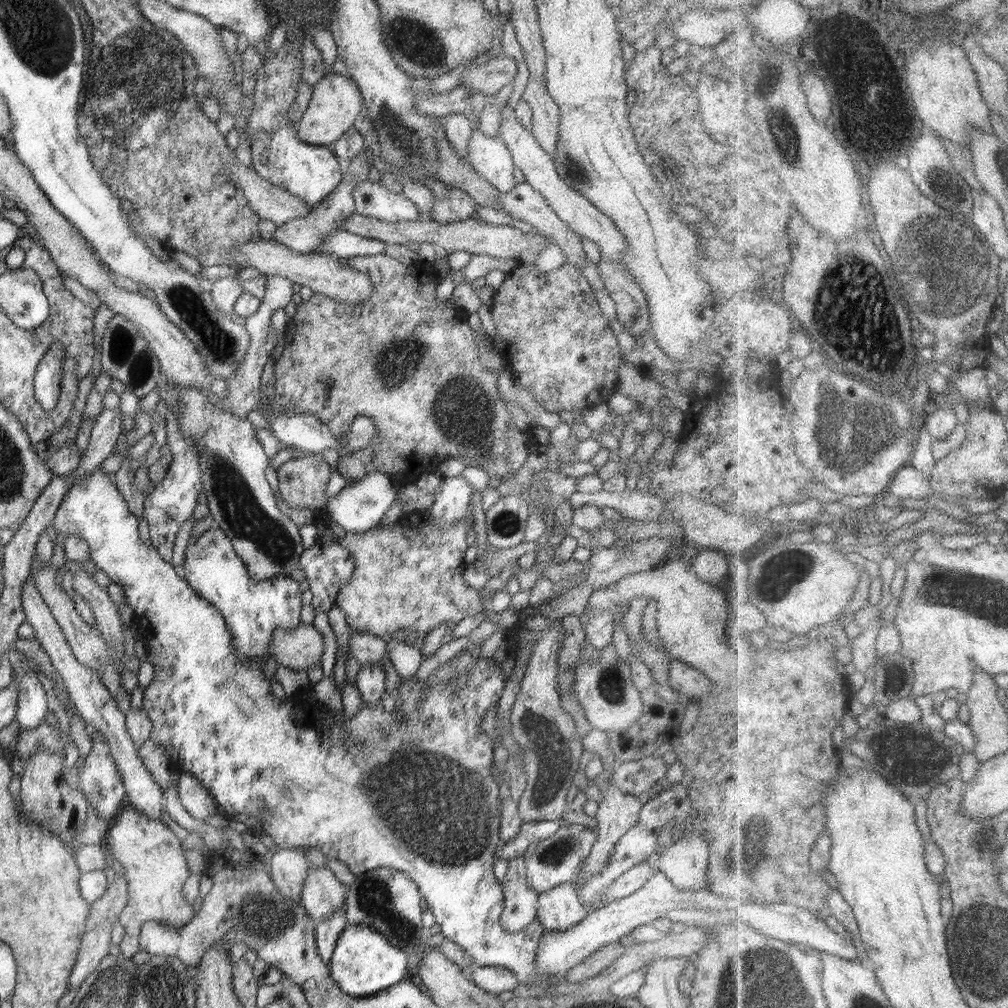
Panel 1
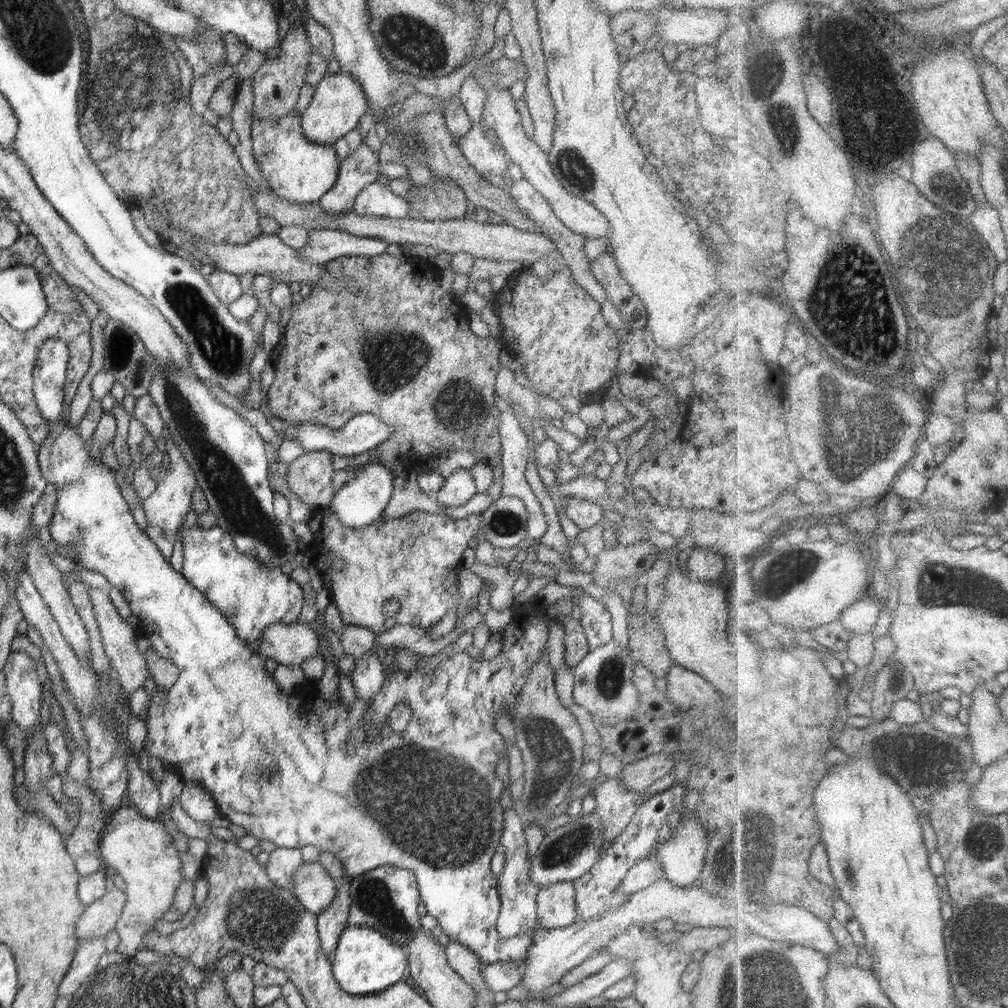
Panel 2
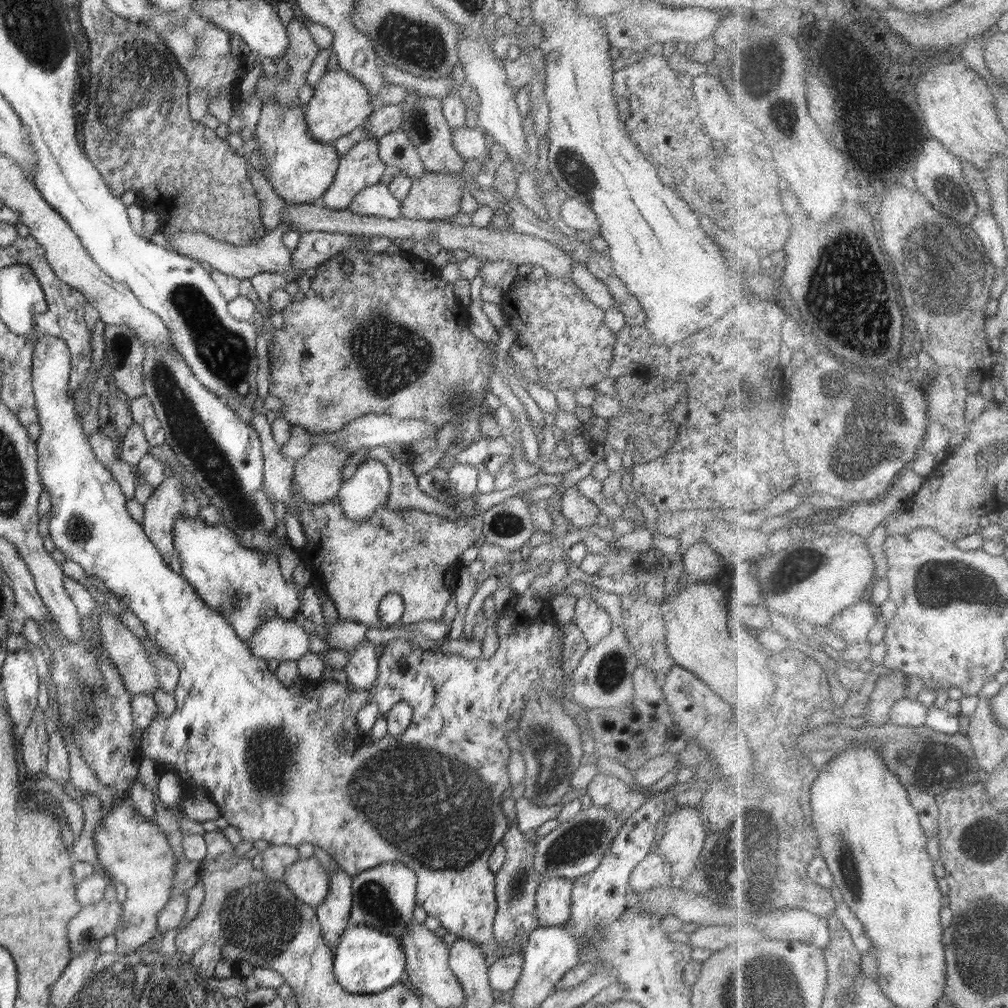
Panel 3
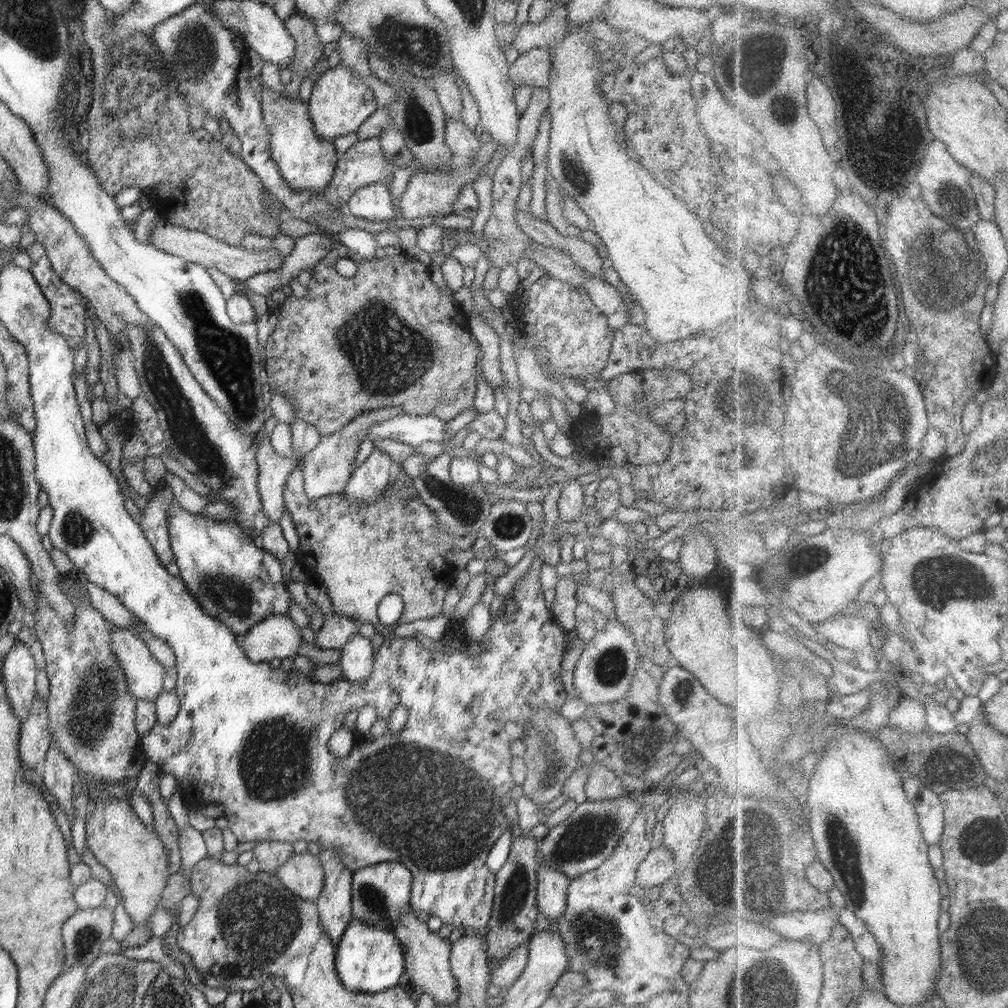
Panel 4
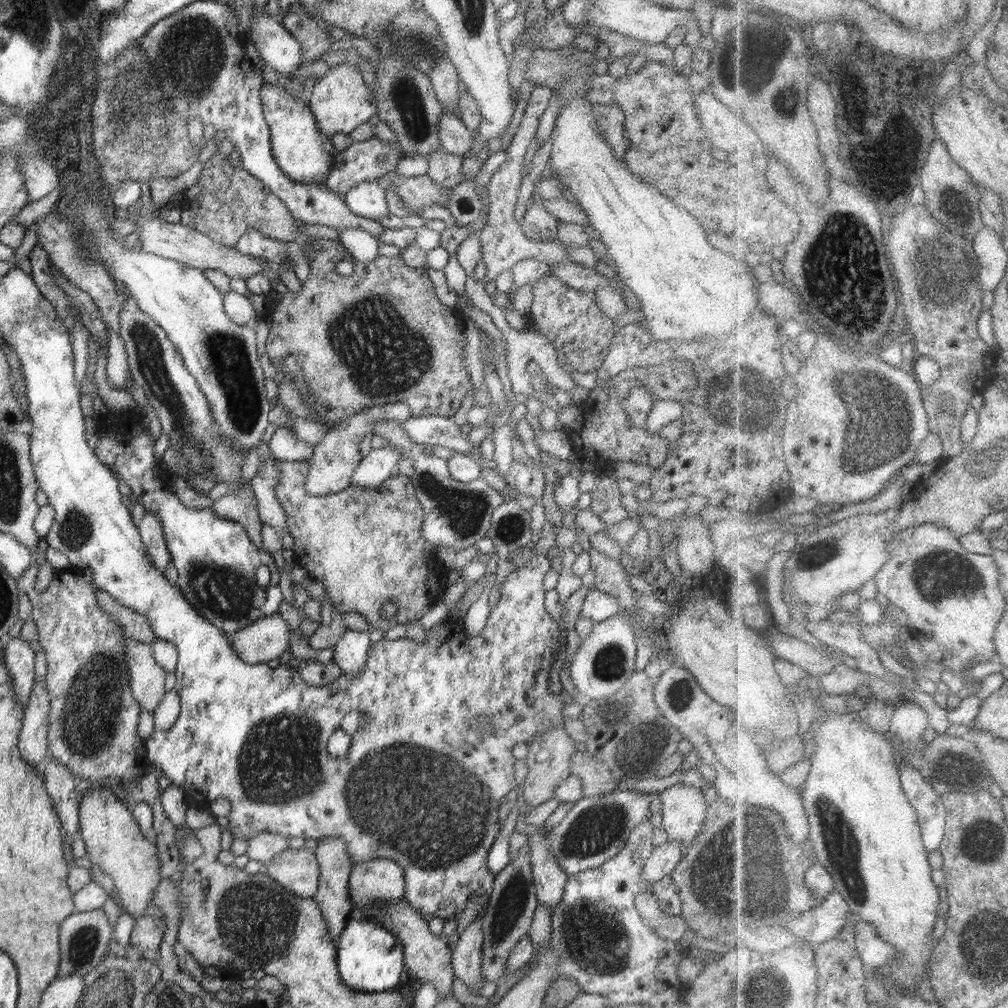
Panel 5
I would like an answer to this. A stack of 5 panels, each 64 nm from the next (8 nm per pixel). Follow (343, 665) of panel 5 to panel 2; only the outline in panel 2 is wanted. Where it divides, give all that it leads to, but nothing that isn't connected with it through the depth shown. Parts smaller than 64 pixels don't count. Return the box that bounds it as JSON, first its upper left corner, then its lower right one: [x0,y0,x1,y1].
[350,652,384,701]

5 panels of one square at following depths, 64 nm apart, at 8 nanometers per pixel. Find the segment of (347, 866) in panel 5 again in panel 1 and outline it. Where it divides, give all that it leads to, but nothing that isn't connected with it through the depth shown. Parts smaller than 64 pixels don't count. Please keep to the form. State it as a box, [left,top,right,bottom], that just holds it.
[315,908,346,964]

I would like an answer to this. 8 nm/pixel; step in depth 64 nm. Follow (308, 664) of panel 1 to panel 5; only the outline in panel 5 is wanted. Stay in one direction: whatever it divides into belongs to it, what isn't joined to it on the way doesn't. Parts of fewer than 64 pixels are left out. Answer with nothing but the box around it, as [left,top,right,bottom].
[228,613,290,663]

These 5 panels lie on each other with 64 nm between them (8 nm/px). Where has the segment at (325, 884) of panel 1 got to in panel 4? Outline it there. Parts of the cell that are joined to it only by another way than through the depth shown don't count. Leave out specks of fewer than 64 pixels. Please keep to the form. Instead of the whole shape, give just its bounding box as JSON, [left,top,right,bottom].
[274,852,325,901]

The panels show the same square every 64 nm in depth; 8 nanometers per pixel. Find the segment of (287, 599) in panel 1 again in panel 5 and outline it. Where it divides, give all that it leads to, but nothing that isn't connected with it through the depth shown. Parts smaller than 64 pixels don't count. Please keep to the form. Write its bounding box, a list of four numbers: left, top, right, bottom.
[94,426,285,635]

